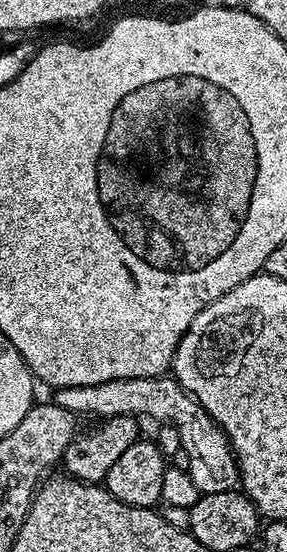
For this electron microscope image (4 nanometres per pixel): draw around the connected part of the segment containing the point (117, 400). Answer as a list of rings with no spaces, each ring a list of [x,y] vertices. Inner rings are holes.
[[[173,376],[137,377],[136,379],[112,379],[108,383],[92,383],[88,387],[64,387],[54,389],[53,404],[64,407],[64,411],[81,415],[88,413],[94,419],[108,417],[151,417],[154,421],[166,421],[178,433],[181,452],[186,453],[184,468],[192,483],[196,483],[199,494],[237,490],[240,485],[238,459],[226,438],[226,433],[204,411],[197,397],[190,396]]]

